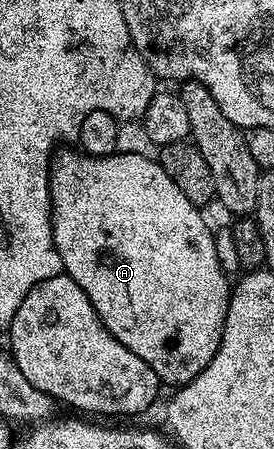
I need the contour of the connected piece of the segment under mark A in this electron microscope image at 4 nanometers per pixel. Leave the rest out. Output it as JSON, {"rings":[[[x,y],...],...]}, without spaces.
{"rings":[[[71,148],[60,149],[49,163],[51,168],[51,227],[55,250],[61,256],[63,269],[73,281],[81,284],[85,296],[89,296],[89,304],[93,304],[105,328],[118,342],[125,344],[129,352],[141,356],[141,360],[145,360],[147,367],[159,377],[160,383],[167,385],[168,382],[171,388],[184,386],[186,382],[193,381],[207,367],[209,360],[213,360],[221,344],[223,325],[231,299],[232,283],[229,281],[229,275],[223,271],[217,260],[215,234],[207,227],[207,222],[203,219],[204,211],[193,205],[189,196],[185,196],[185,192],[181,192],[181,188],[177,188],[177,184],[169,180],[169,172],[165,172],[163,165],[154,157],[146,158],[143,154],[123,154],[123,152],[99,157],[80,152],[75,148],[74,150],[67,149]]]}

